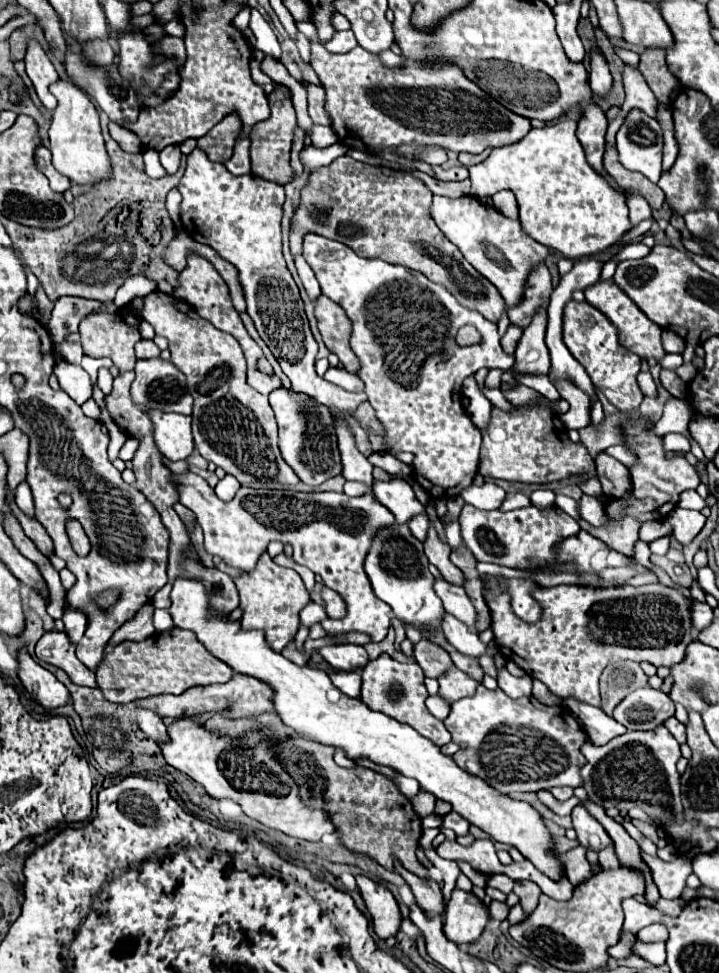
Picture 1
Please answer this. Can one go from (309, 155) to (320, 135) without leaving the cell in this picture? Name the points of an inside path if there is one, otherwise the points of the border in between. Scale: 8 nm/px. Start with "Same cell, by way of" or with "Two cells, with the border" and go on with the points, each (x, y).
Two cells, with the border (308, 142), (311, 143), (311, 145), (317, 146), (319, 149), (324, 149), (326, 146), (331, 146), (332, 144), (338, 142)

